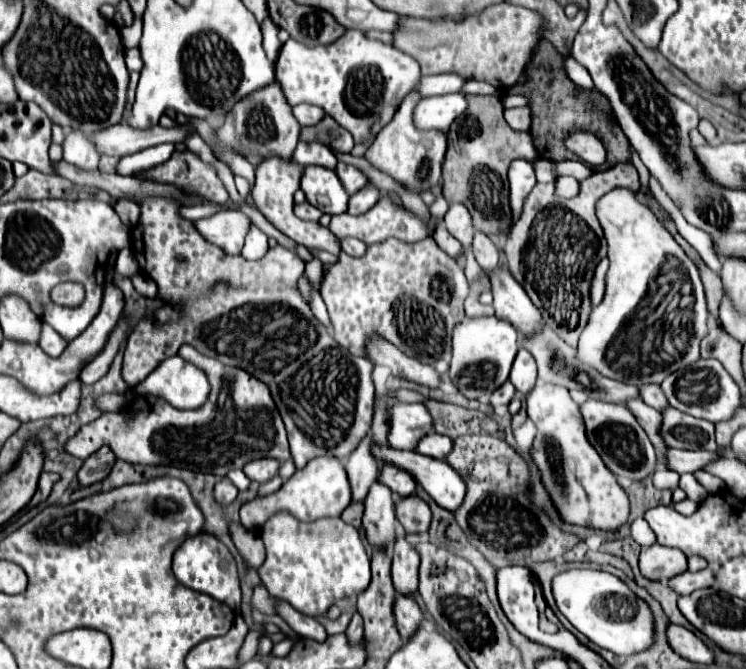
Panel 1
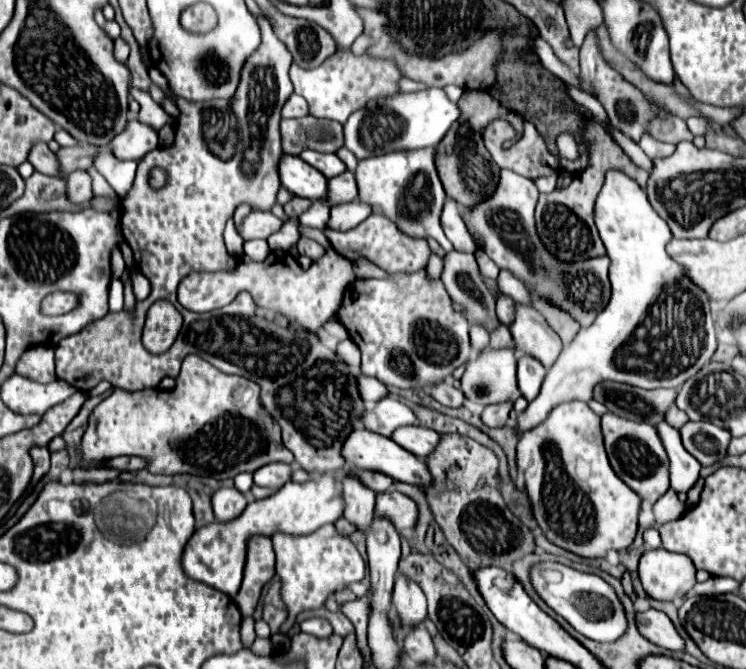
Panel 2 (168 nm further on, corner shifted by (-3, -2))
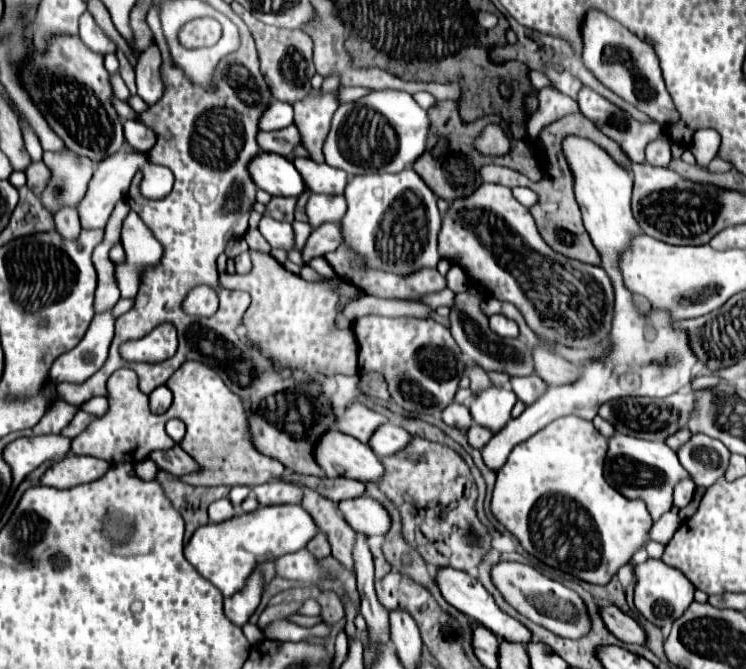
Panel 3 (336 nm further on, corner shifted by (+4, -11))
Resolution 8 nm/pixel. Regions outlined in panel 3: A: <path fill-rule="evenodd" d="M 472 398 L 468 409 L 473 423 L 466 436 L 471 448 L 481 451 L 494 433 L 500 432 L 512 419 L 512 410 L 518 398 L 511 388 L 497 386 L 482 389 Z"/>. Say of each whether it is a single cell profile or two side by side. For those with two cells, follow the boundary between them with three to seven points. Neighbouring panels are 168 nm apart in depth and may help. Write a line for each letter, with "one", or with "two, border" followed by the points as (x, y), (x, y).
A: two, border (473, 422), (486, 427), (493, 433)

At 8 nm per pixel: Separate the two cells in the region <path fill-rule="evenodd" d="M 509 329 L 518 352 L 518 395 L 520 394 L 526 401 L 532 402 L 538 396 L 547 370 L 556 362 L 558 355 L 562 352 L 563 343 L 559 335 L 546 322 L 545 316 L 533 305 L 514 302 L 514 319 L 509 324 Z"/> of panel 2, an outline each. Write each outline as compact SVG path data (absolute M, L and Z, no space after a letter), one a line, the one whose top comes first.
M514 302L514 319L509 329L518 354L535 357L547 370L562 352L559 335L533 305Z
M518 354L518 395L522 395L526 401L532 402L538 396L546 373L547 369L545 369L538 359L530 355Z

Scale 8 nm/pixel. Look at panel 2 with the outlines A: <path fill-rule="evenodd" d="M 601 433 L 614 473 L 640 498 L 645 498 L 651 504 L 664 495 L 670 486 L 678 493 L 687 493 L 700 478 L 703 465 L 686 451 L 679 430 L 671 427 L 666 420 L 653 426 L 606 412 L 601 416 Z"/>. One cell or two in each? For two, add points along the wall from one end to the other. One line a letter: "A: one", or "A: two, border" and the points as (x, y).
A: two, border (655, 426), (654, 428), (668, 460), (668, 480), (671, 485)

